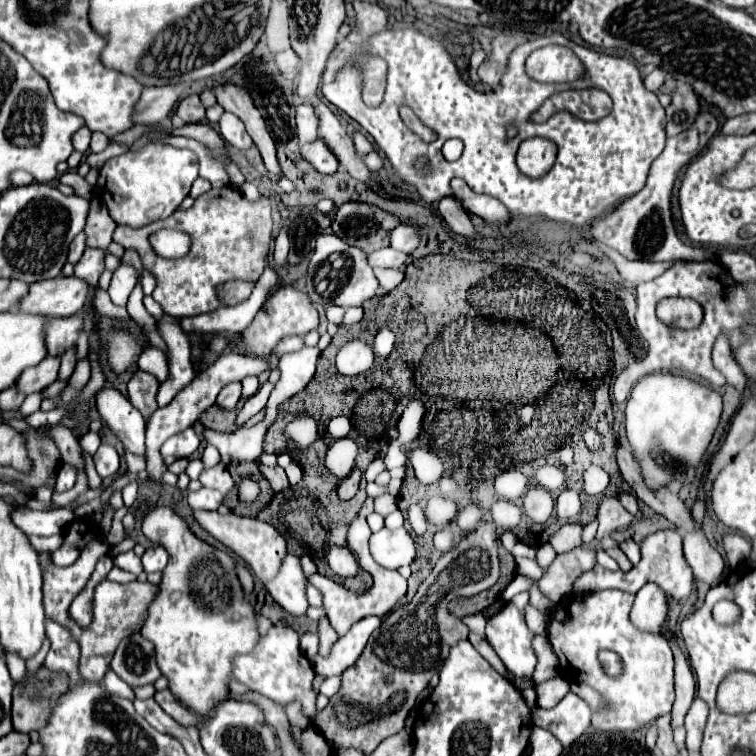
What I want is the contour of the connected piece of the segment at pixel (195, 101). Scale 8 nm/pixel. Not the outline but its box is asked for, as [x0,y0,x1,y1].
[175,94,205,124]

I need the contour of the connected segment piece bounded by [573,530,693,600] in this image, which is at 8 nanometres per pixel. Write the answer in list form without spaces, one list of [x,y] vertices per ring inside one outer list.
[[[663,530],[663,532],[649,534],[641,542],[641,562],[637,566],[633,566],[629,572],[621,572],[621,570],[611,572],[611,570],[597,564],[595,568],[583,572],[573,582],[573,594],[593,594],[597,590],[607,590],[607,588],[617,588],[617,590],[623,590],[623,592],[637,594],[645,584],[653,582],[665,592],[667,598],[675,598],[675,600],[689,598],[689,594],[693,590],[693,572],[685,564],[681,540],[683,540],[683,536],[677,530]]]

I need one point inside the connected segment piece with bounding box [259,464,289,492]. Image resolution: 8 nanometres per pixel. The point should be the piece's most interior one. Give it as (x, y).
(276, 476)

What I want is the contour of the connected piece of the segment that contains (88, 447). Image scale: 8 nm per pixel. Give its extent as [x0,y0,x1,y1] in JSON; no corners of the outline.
[79,430,101,454]

